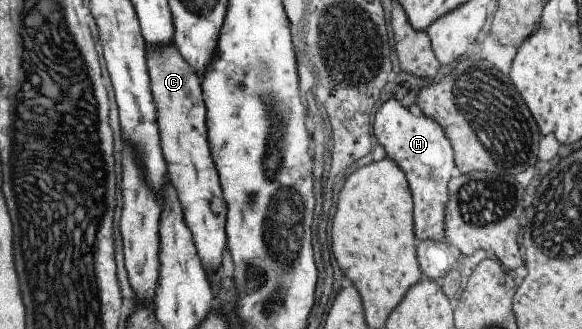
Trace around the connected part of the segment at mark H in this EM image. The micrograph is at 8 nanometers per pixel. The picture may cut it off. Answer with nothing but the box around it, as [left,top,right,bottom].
[373,99,453,242]

